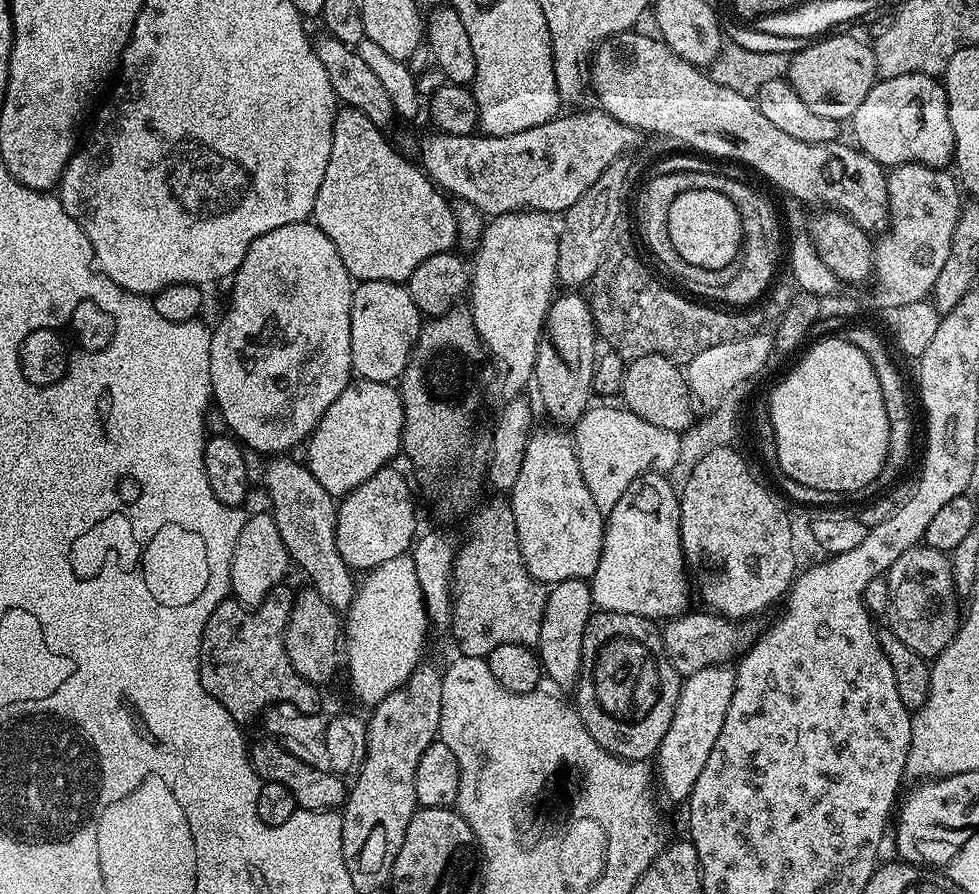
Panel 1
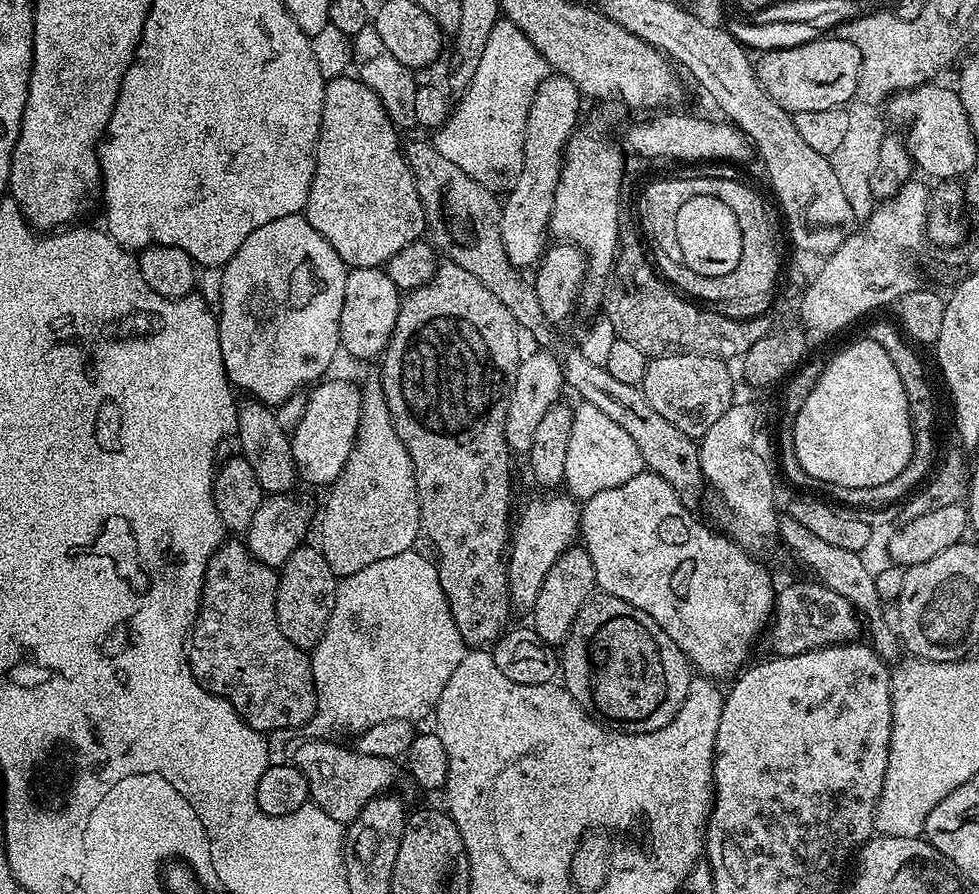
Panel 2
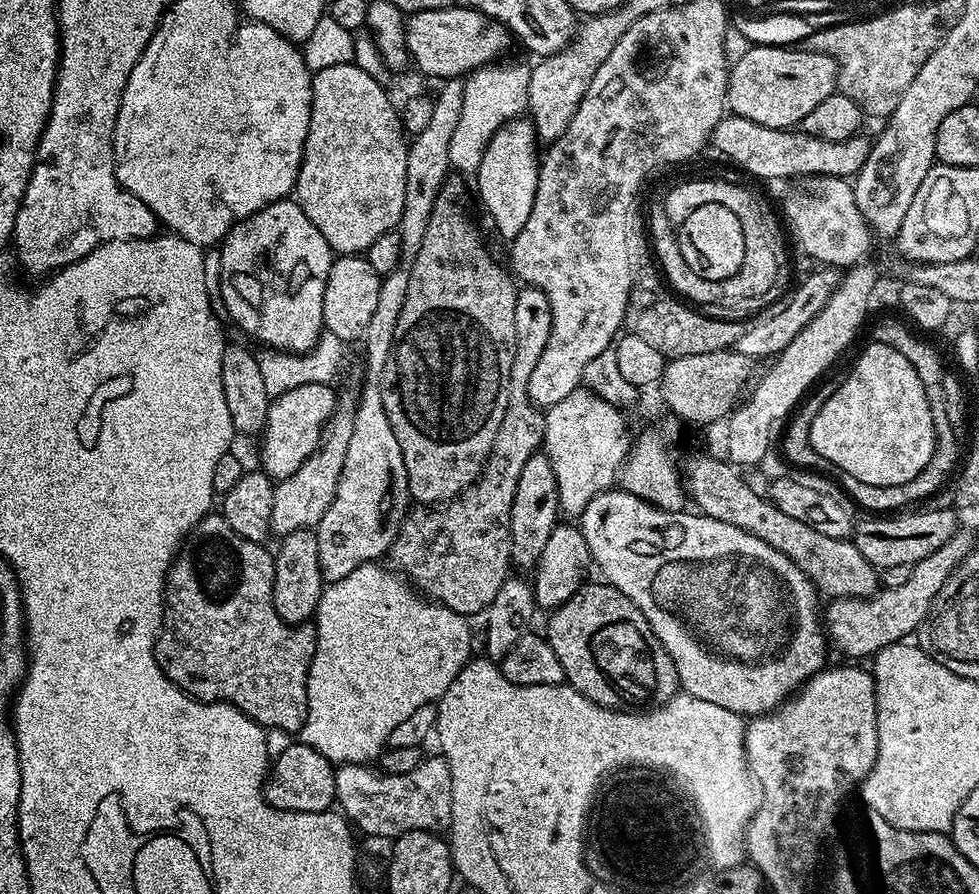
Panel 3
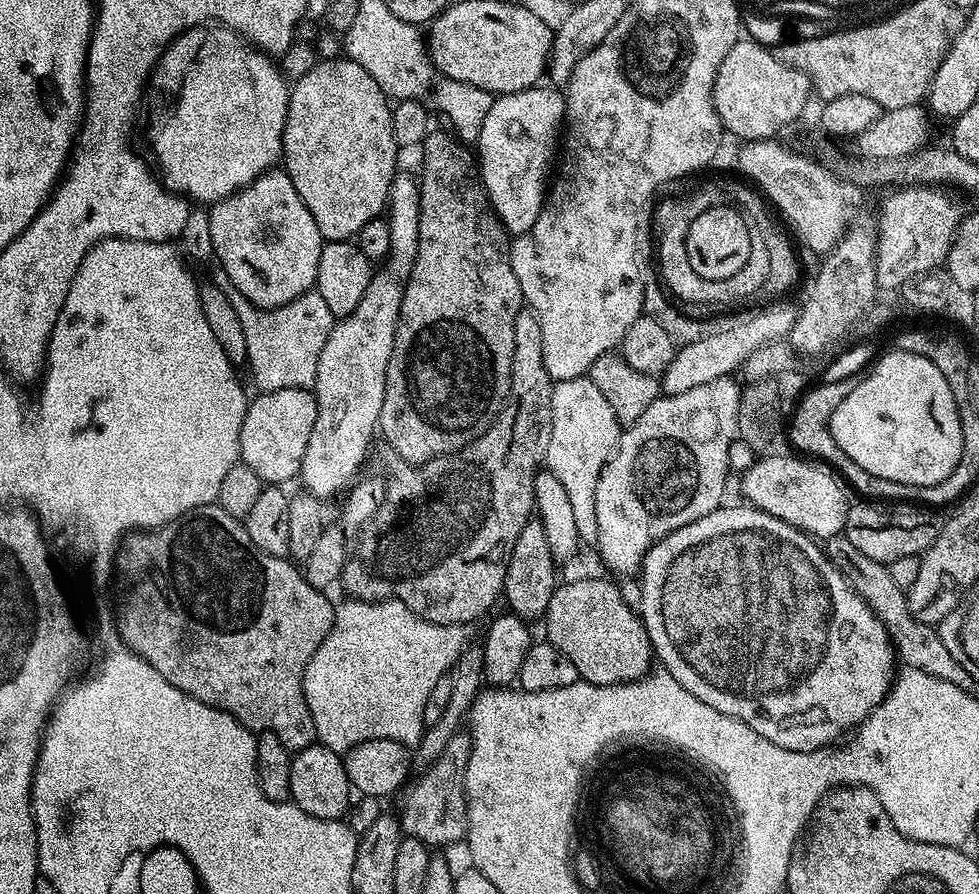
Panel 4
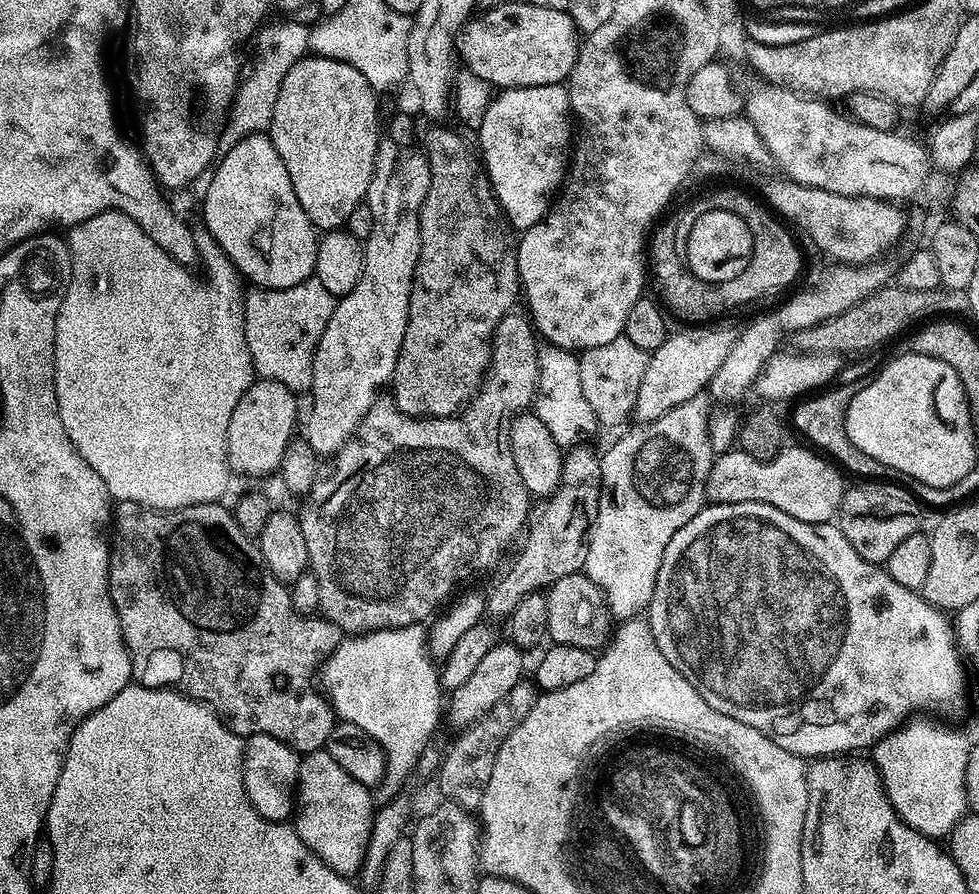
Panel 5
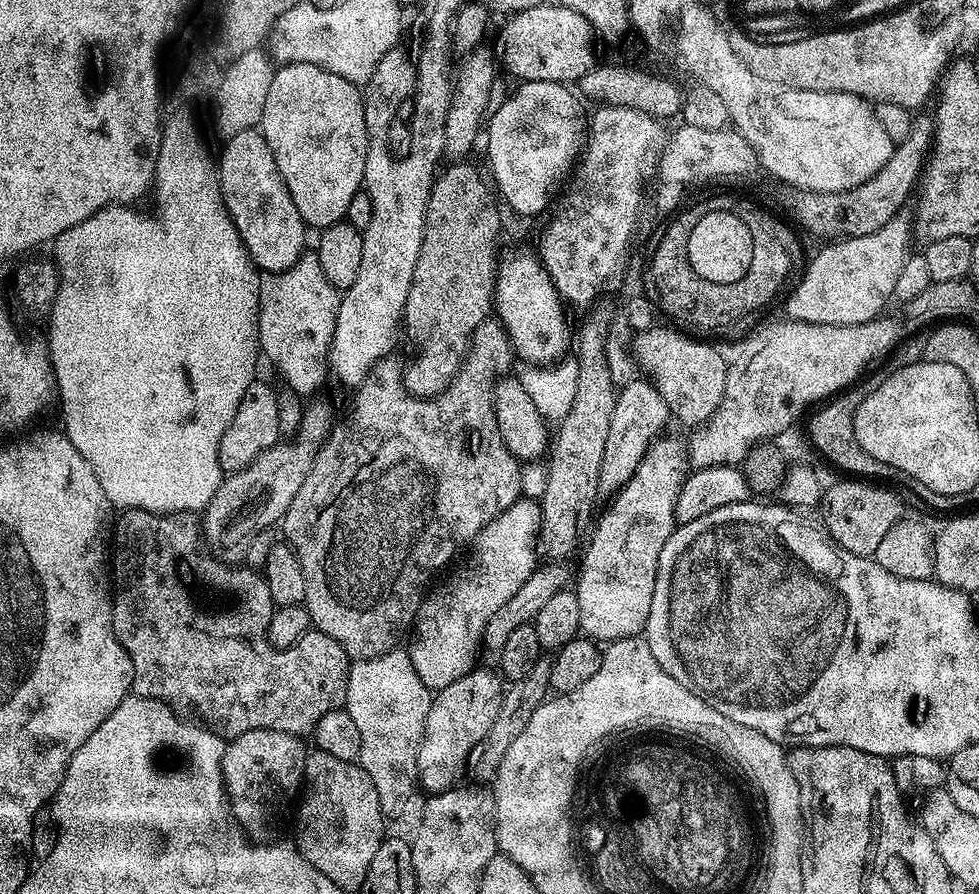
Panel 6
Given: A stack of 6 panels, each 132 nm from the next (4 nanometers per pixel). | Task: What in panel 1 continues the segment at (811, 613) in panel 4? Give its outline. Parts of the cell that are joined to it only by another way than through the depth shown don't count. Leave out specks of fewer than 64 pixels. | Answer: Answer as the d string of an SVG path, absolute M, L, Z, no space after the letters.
M643 472L626 486L626 494L606 513L602 554L598 570L590 577L592 602L599 611L632 612L635 616L647 616L653 622L667 622L689 611L690 576L680 541L680 497L677 487L668 479L662 472Z

